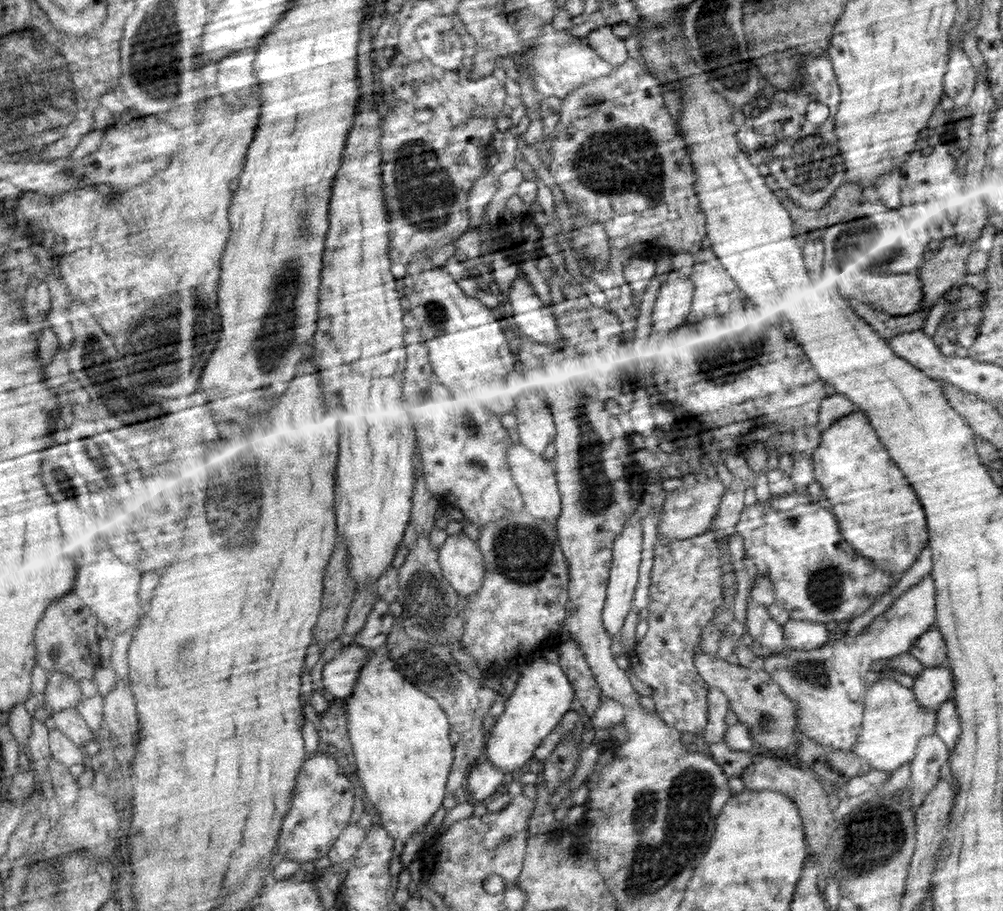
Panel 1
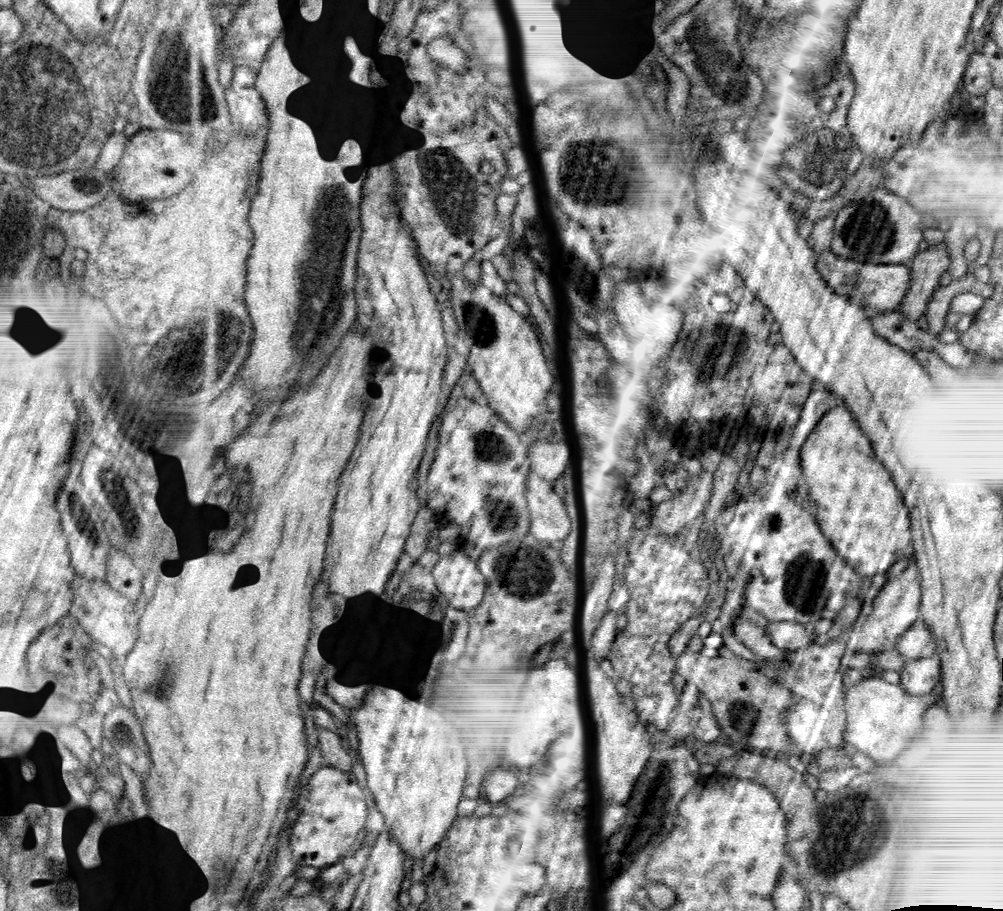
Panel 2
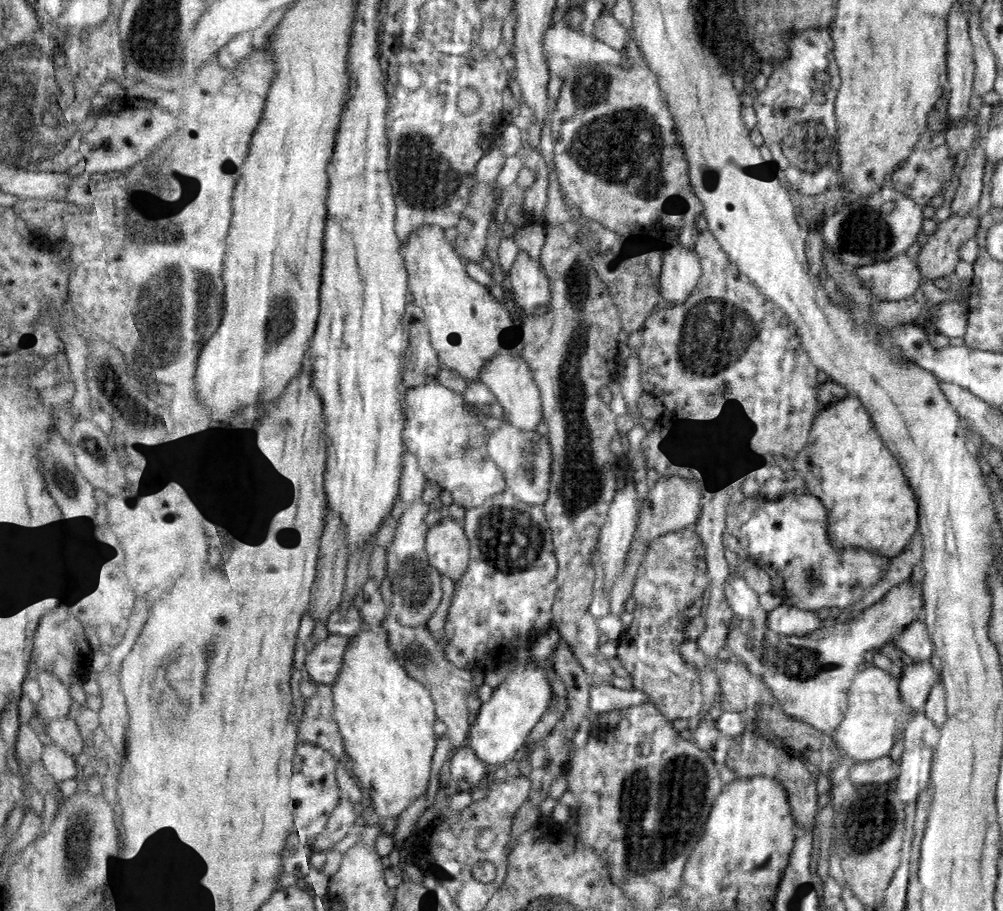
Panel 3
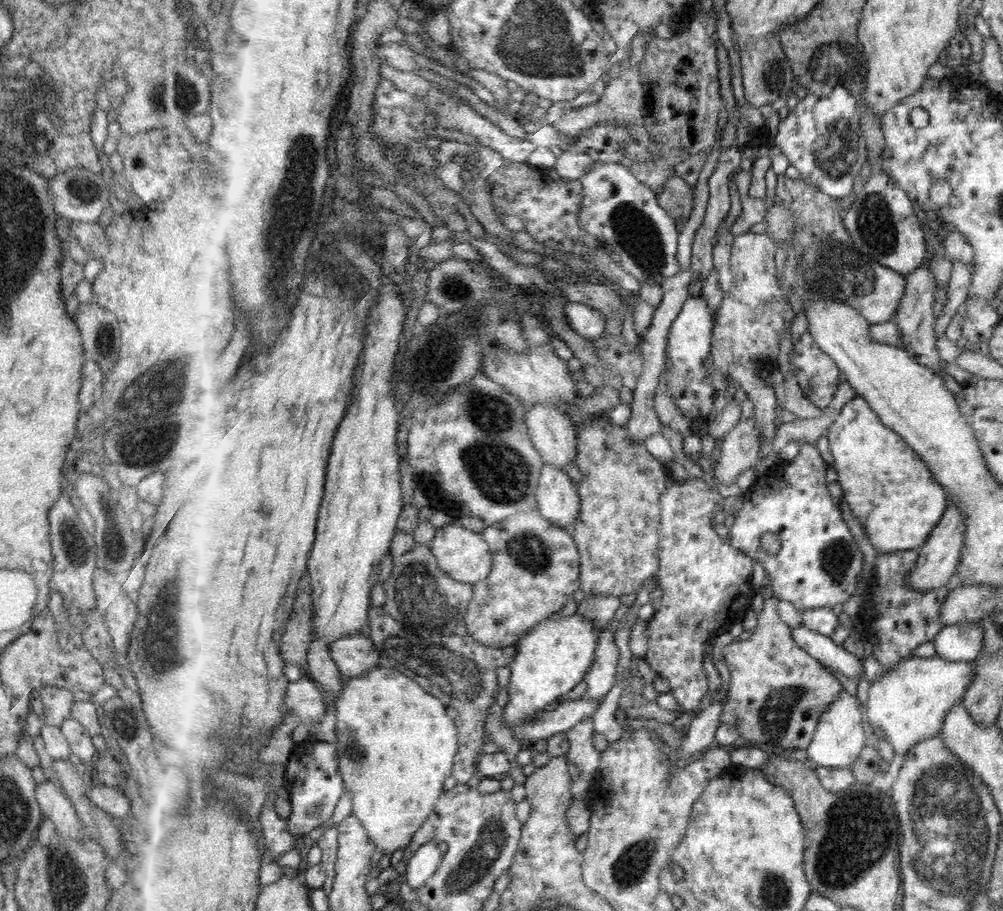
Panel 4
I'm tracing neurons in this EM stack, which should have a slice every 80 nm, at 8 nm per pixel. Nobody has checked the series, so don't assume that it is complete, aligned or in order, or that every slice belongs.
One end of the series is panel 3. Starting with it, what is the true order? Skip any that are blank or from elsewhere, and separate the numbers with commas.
3, 1, 2, 4

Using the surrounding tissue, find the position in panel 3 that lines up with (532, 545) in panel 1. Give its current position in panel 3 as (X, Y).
(521, 534)

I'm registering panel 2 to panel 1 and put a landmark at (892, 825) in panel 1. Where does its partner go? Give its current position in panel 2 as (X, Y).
(878, 815)

